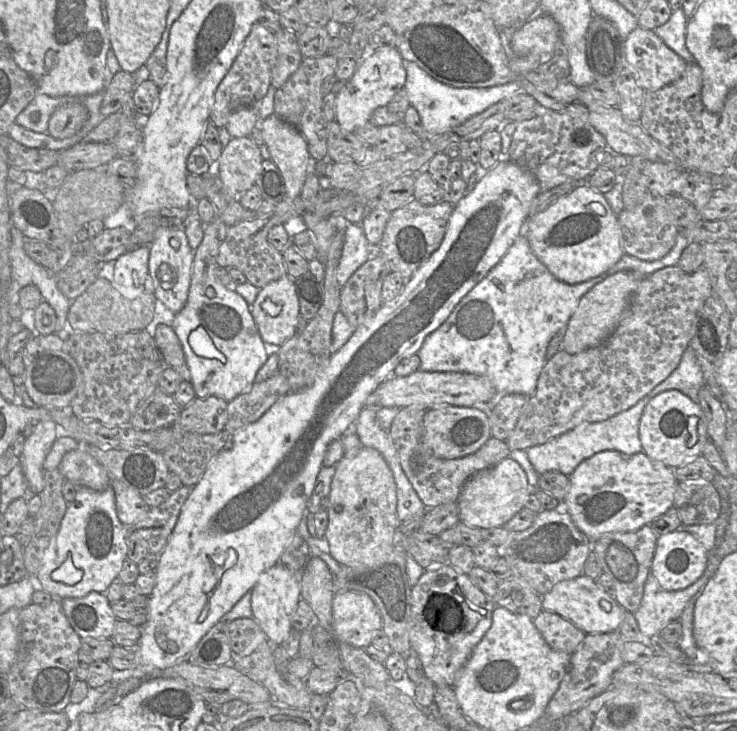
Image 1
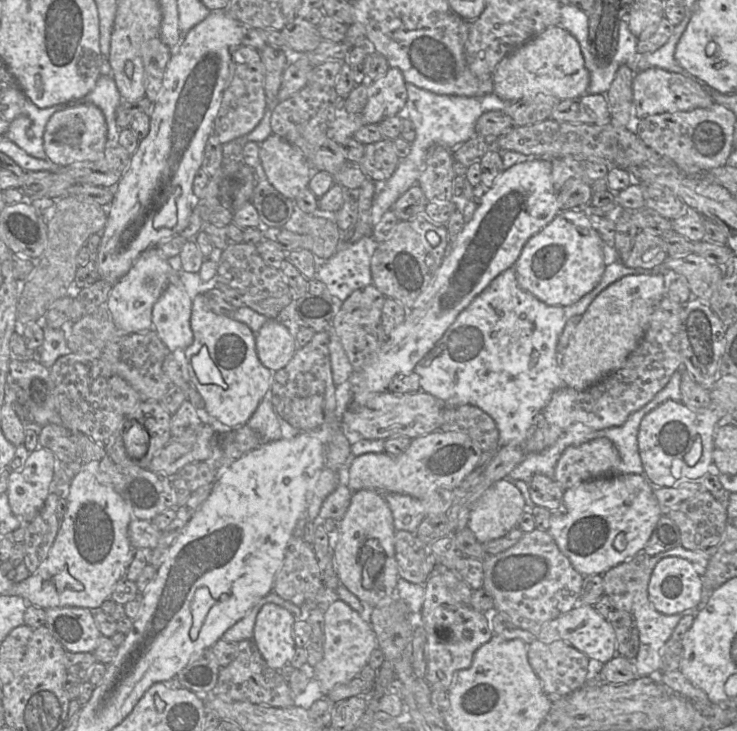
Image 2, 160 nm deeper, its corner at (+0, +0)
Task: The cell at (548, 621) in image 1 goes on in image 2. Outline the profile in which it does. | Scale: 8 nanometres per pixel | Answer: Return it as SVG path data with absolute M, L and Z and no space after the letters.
M538 639L528 646L529 663L541 681L544 692L554 702L582 688L587 680L590 659L565 641L544 643Z

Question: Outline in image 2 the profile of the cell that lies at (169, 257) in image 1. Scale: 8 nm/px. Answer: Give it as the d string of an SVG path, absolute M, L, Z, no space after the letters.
M180 256L169 258L169 263L172 267L172 274L164 292L153 306L152 321L153 329L158 337L169 352L174 353L176 350L184 351L193 343L194 337L191 328L192 300L180 277L182 270Z

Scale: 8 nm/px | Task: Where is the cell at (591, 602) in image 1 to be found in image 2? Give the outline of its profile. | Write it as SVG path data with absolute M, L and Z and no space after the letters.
M581 602L570 611L545 623L536 639L547 644L560 640L565 641L583 652L589 659L597 660L602 664L606 664L618 654L616 634L611 622L604 618L595 606Z

